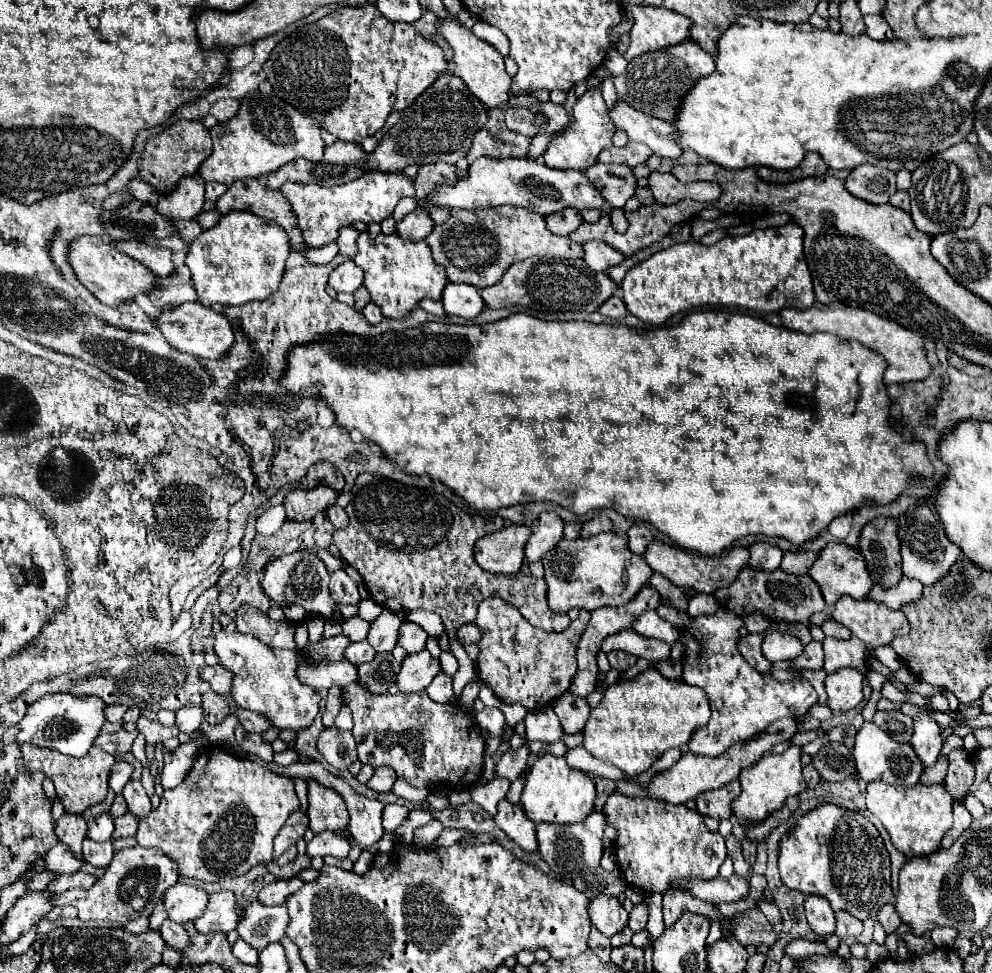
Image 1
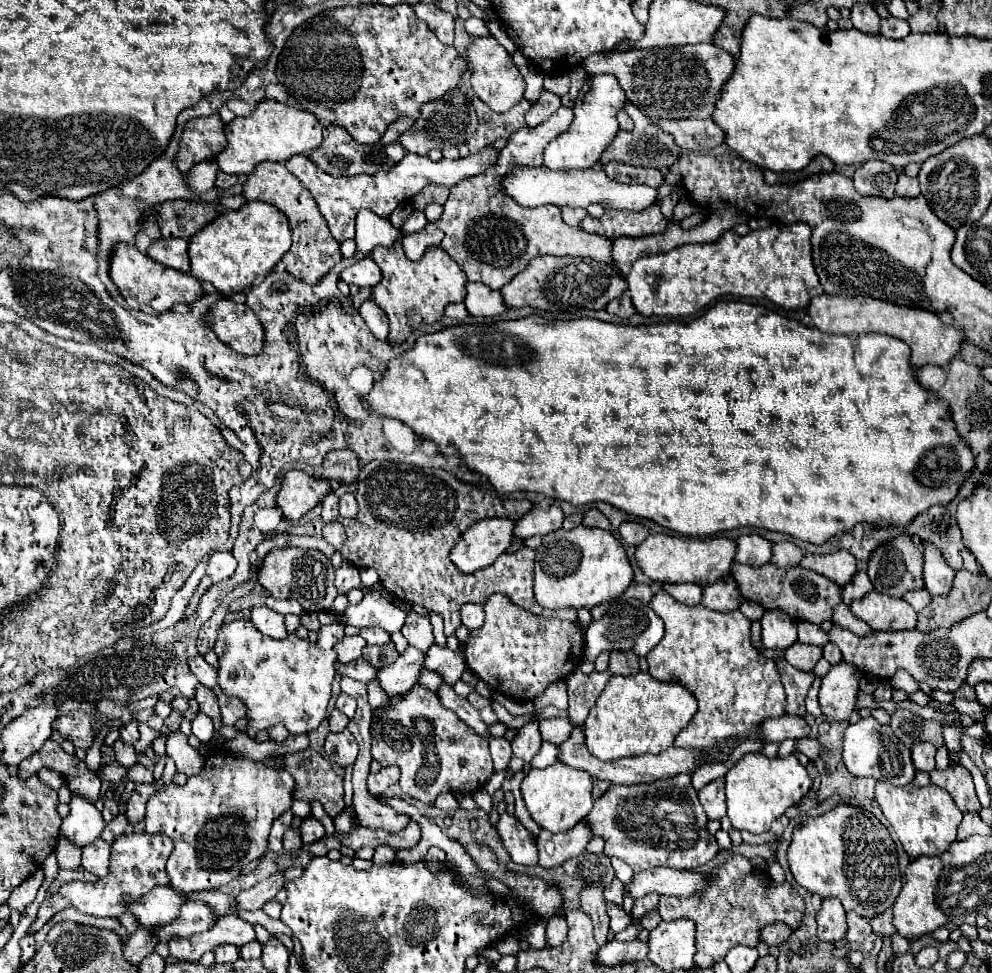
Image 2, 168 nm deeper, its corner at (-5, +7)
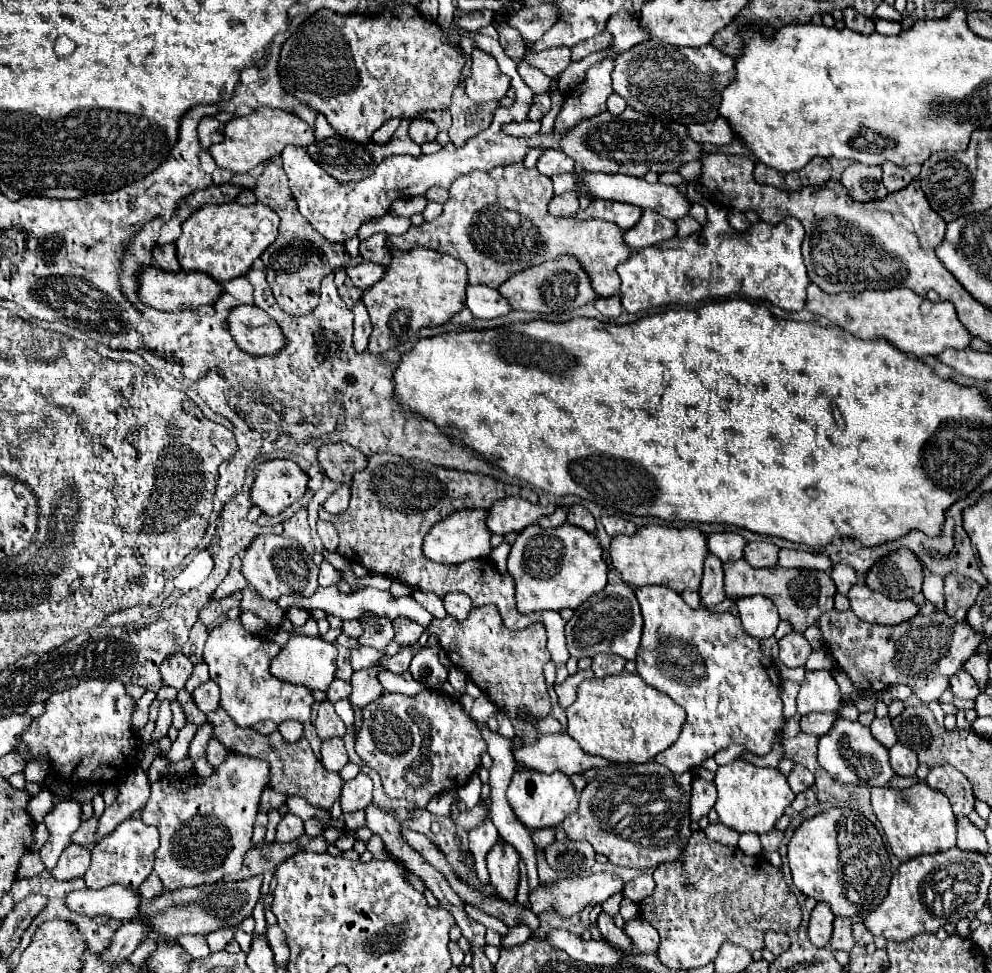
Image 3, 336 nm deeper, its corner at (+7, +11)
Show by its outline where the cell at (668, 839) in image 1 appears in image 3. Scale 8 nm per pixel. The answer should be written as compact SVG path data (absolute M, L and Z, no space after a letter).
M647 761L639 765L609 765L601 769L593 781L581 791L579 807L573 815L565 817L561 823L569 841L589 841L595 853L605 855L613 865L621 867L637 867L637 869L655 869L655 865L663 861L675 861L687 845L687 837L691 837L689 829L689 797L691 797L691 781L693 773L671 773L667 767Z

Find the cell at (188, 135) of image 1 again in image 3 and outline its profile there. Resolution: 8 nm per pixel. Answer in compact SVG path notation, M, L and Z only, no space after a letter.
M205 117L205 119L199 123L199 139L201 139L201 145L203 145L205 151L207 151L213 143L223 141L223 129L225 129L225 125L219 123L215 117Z

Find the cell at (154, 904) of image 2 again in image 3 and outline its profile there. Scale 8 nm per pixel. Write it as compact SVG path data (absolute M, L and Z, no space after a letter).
M109 885L107 889L81 889L67 893L65 905L85 917L107 915L119 921L131 921L139 915L139 895L135 889L123 885Z

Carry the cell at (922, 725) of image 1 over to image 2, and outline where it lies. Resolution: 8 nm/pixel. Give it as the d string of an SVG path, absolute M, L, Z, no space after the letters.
M919 741L911 747L913 765L917 771L933 771L935 769L935 747L927 741Z

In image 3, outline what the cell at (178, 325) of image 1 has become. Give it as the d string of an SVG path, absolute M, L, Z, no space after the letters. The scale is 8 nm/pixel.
M255 305L231 309L229 331L235 343L249 355L275 355L285 347L285 335L277 321Z

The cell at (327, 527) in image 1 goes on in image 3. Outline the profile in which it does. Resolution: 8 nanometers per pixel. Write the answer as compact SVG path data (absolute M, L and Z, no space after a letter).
M319 521L317 523L317 533L325 545L327 551L331 553L337 553L337 545L339 545L339 537L337 537L337 531L331 523L325 523L325 521Z

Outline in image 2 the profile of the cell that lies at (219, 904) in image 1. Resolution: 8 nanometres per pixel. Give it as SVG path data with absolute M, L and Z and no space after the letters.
M189 899L183 909L181 915L171 923L171 925L163 925L159 929L159 939L161 941L169 941L169 937L191 937L195 933L203 933L207 929L211 929L211 925L215 925L215 921L219 917L215 917L217 913L203 901L193 901Z

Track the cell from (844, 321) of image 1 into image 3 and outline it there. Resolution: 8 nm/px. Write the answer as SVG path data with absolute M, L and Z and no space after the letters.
M815 283L807 287L807 309L811 313L827 317L831 323L843 327L861 339L885 339L909 357L937 355L947 347L967 349L973 335L963 327L955 307L949 301L929 301L909 289L897 287L887 291L863 291L863 293L823 293Z

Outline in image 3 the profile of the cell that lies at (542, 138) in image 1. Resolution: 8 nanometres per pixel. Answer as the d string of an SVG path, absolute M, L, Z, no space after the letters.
M523 163L509 167L495 167L491 171L471 171L459 177L449 189L449 201L435 221L427 221L399 237L375 233L361 241L361 257L371 263L389 265L389 243L401 251L413 247L429 247L451 255L469 267L471 285L487 285L497 289L511 275L533 265L553 261L559 255L575 255L589 275L591 285L599 297L619 295L619 275L615 267L623 263L633 251L623 241L623 229L599 219L563 219L553 217L547 205L553 197L553 183L537 169L525 169Z

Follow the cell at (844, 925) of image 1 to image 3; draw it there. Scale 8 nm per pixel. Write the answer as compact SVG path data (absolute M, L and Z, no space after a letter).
M835 917L833 921L833 937L831 937L831 951L851 951L855 941L851 933L851 919L847 917Z

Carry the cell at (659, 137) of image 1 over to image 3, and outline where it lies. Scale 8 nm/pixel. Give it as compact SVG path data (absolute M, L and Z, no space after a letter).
M717 117L711 123L701 125L689 125L689 133L699 143L713 143L713 145L729 145L737 139L735 131L731 129L729 121L725 117Z

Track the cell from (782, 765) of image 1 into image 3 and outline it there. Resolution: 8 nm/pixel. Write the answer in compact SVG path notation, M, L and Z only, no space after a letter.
M735 759L729 765L723 765L715 773L715 785L719 791L719 799L715 803L715 811L719 813L719 821L739 833L769 833L775 829L775 823L781 819L785 809L795 799L787 777L777 769L757 767L743 759Z

